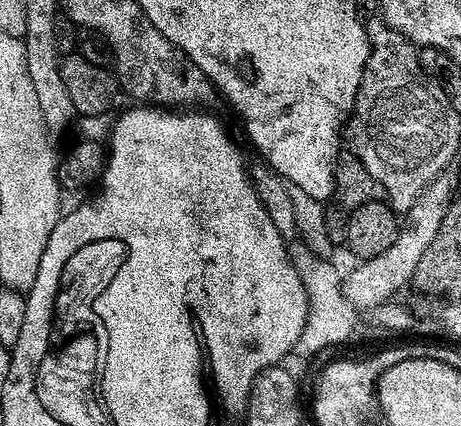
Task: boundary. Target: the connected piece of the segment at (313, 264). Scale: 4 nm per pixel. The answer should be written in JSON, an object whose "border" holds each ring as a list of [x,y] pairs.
{"border":[[[308,250],[295,251],[296,271],[306,288],[308,297],[308,319],[302,336],[298,336],[295,348],[297,355],[308,358],[311,354],[320,354],[327,346],[340,346],[360,326],[361,311],[351,306],[342,293],[342,274],[328,262],[323,262],[316,254]]]}

